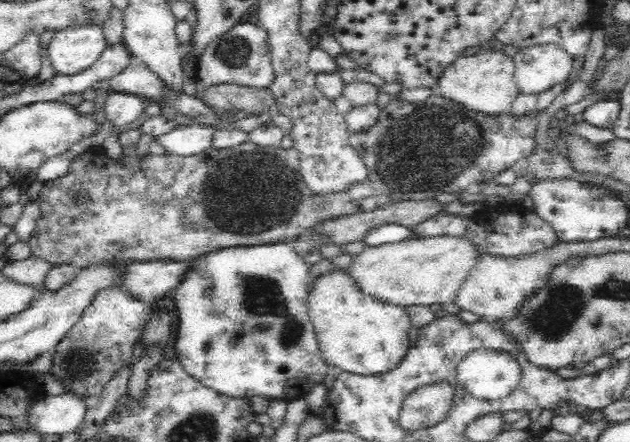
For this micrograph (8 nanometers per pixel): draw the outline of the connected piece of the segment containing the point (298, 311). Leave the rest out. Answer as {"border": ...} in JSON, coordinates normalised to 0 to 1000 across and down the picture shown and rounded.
{"border":[[[460,550],[414,552],[408,557],[370,557],[325,575],[306,586],[306,611],[290,629],[290,638],[281,647],[278,665],[278,692],[284,708],[284,742],[278,792],[287,826],[297,846],[310,855],[322,873],[335,878],[341,889],[367,900],[395,900],[402,896],[424,896],[427,900],[448,903],[451,907],[479,898],[484,887],[510,869],[524,835],[510,801],[502,774],[500,751],[490,713],[487,713],[487,667],[494,647],[492,600],[484,588],[465,570]]]}

